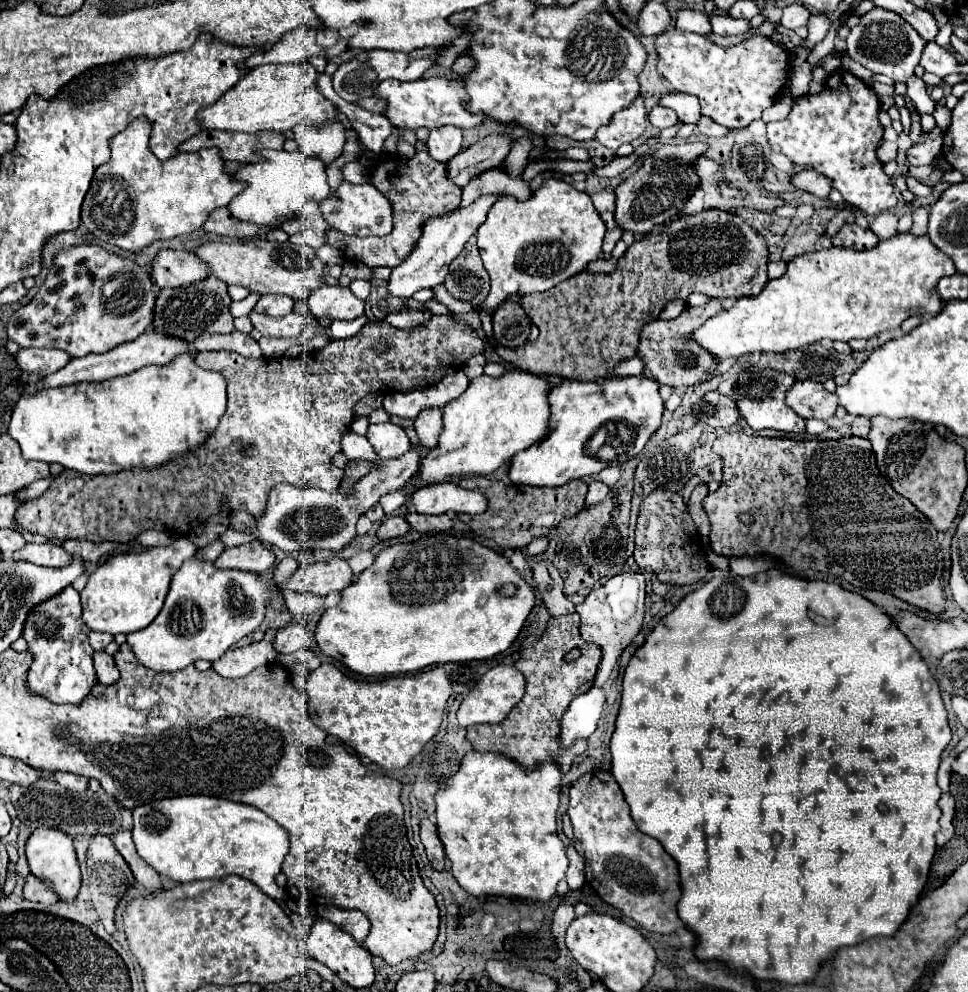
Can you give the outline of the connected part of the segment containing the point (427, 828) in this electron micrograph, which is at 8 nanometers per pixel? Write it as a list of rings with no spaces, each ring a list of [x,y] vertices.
[[[431,818],[421,820],[421,842],[425,846],[427,858],[431,860],[433,868],[443,870],[445,868],[445,850],[443,850],[443,844],[439,840],[437,826],[435,826],[435,822]]]

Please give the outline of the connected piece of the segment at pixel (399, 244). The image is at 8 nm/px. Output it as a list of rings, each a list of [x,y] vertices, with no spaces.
[[[417,140],[415,144],[415,156],[409,160],[401,158],[381,158],[375,162],[373,168],[373,180],[371,180],[381,194],[387,196],[387,200],[393,206],[393,232],[383,236],[383,238],[361,238],[361,236],[347,236],[337,230],[327,230],[327,244],[337,248],[345,260],[351,262],[363,262],[369,268],[377,266],[387,266],[395,268],[411,248],[415,246],[419,234],[421,234],[421,224],[431,218],[445,214],[445,210],[453,210],[461,204],[461,188],[447,178],[447,162],[437,162],[429,156],[427,142]]]

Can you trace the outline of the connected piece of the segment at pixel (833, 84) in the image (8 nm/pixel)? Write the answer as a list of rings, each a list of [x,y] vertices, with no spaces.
[[[837,70],[829,74],[819,94],[795,98],[785,120],[769,122],[767,138],[775,152],[785,154],[797,166],[813,168],[827,176],[845,202],[875,216],[897,204],[891,176],[885,174],[883,162],[875,156],[875,150],[883,140],[883,126],[877,118],[879,112],[879,96],[851,72]]]

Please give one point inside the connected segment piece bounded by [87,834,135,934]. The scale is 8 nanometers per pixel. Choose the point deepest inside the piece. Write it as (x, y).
(109, 875)

